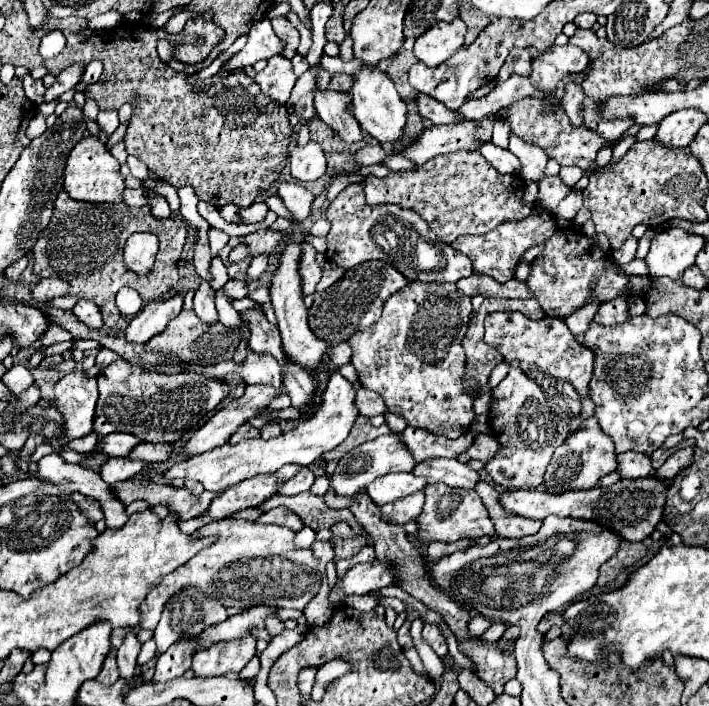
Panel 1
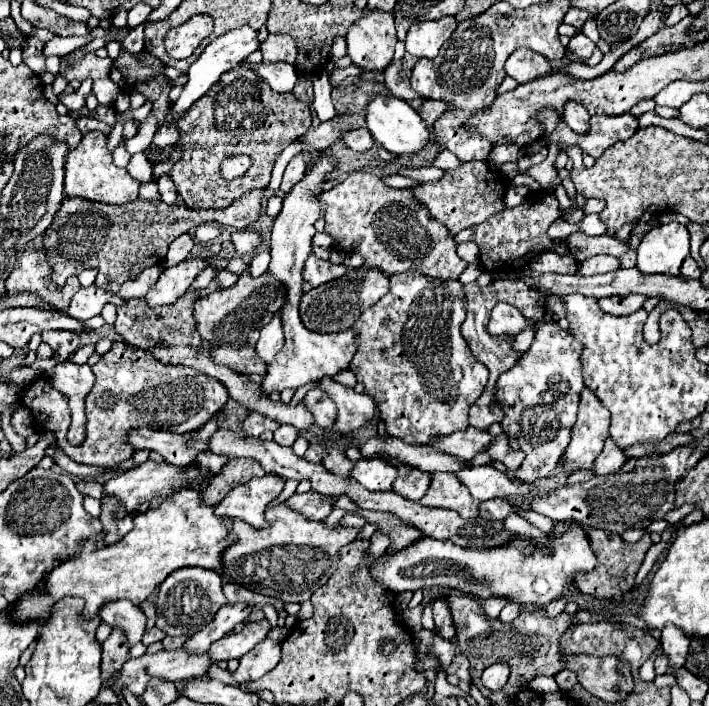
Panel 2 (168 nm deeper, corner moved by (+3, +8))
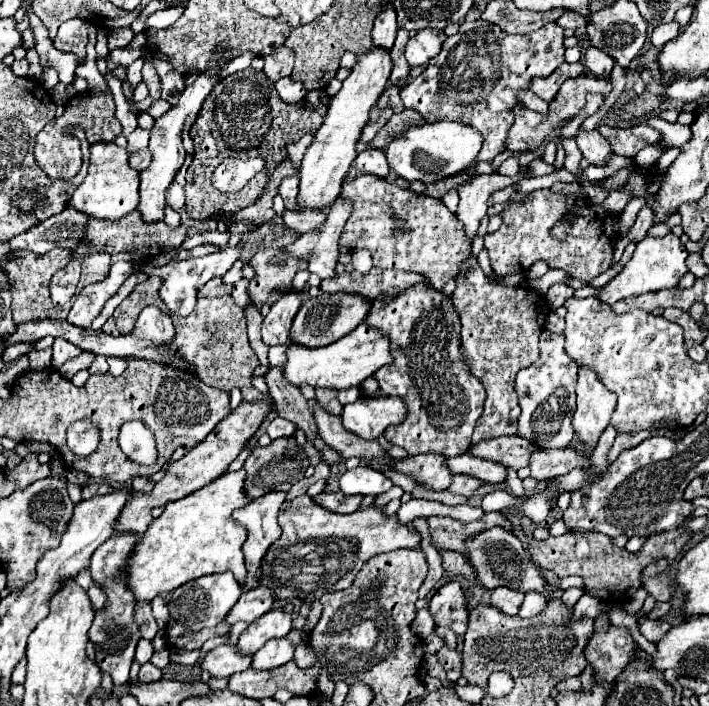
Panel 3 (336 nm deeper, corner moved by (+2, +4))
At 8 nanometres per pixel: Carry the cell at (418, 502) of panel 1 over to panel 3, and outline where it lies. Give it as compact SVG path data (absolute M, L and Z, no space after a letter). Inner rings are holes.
M436 452L408 456L404 460L398 460L394 466L398 472L414 476L418 482L426 484L432 490L446 490L452 480L452 472L446 468L446 456Z

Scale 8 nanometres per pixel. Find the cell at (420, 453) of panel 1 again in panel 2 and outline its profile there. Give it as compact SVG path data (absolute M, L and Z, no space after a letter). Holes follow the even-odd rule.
M469 426L467 430L453 432L451 436L437 436L437 440L433 440L433 444L429 446L437 448L439 452L449 452L449 456L469 460L473 454L483 452L489 442L491 442L491 436L487 432Z

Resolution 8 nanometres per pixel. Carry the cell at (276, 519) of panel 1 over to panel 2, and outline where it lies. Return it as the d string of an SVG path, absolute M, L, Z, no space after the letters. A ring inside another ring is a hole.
M309 490L305 494L295 492L289 500L285 500L285 504L289 504L289 508L295 508L295 512L301 512L303 516L309 516L309 520L327 518L333 508L331 502L315 490Z

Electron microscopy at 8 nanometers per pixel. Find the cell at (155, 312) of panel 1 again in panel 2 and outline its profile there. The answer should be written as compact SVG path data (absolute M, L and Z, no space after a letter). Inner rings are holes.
M189 258L173 268L165 268L145 300L149 302L151 308L175 304L177 298L181 298L187 292L189 284L205 266L207 262L203 258Z

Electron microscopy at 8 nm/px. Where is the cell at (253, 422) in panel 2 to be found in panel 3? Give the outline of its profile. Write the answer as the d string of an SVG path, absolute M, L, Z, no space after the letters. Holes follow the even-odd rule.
M274 418L272 420L272 424L268 426L268 436L272 438L272 440L276 440L276 438L284 438L284 436L292 436L296 432L296 426L290 422L290 420L286 420L286 418Z

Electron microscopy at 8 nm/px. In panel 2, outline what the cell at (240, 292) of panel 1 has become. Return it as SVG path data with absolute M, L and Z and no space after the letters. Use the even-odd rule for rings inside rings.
M269 250L257 252L257 254L251 258L251 262L249 262L249 274L251 274L253 278L265 274L265 272L267 272L267 266L269 266L269 260L271 260Z

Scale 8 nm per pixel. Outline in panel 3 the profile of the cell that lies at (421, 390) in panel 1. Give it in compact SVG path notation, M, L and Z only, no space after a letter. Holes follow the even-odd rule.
M418 284L396 298L372 304L366 322L388 334L394 356L394 362L380 368L374 378L384 394L400 396L410 410L406 422L390 426L384 438L410 454L464 454L470 448L474 424L484 408L484 388L462 360L460 318L452 306L452 298L432 286Z

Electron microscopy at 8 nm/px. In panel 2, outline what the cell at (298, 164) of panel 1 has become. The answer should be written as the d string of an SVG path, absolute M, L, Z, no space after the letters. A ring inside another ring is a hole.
M297 154L293 156L293 160L287 164L285 168L285 174L283 174L283 182L281 182L281 190L283 192L289 192L307 172L307 160L305 160L305 154Z

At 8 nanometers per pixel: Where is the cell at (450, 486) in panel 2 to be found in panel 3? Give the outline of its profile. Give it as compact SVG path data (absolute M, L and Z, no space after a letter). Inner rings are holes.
M456 474L452 480L452 486L448 488L452 494L462 494L466 498L472 498L474 492L484 484L484 480L478 480L474 476L466 476L466 474Z

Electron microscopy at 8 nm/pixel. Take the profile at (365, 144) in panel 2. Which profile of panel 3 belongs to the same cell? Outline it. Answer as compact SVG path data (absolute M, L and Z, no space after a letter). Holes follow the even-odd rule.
M362 150L356 158L356 168L360 168L366 174L374 174L378 178L388 178L388 164L386 164L386 156L382 150Z

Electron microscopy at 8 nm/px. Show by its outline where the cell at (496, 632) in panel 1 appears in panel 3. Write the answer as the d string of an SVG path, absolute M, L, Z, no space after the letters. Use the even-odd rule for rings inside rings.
M530 592L530 594L526 594L524 604L522 604L518 616L520 616L520 618L532 618L532 616L538 616L540 612L544 612L546 604L548 604L548 600L546 600L542 594Z

